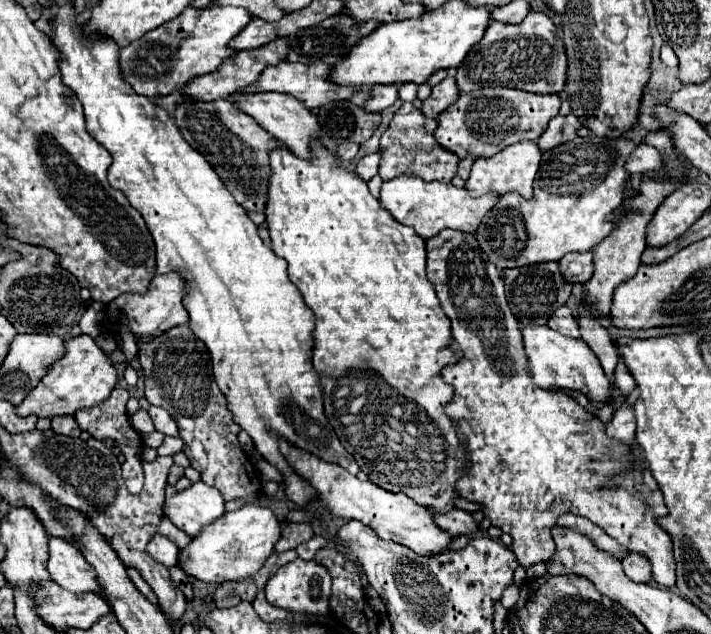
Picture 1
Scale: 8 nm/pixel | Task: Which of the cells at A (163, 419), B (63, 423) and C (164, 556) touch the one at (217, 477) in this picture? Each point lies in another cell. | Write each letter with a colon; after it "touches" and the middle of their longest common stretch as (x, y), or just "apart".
A: touches (170, 416)
B: apart
C: apart

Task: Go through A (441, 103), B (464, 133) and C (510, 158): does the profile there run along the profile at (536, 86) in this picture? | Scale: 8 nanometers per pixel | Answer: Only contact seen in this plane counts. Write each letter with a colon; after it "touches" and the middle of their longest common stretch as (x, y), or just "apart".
A: touches (456, 82)
B: touches (510, 87)
C: apart

